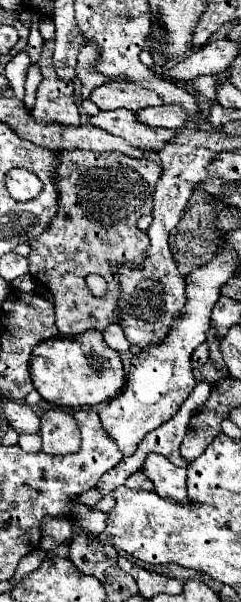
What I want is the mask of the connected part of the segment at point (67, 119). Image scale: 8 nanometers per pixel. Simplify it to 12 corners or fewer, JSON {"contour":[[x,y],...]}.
{"contour":[[54,40],[40,56],[44,78],[32,116],[40,122],[78,126],[74,82],[58,78]]}

